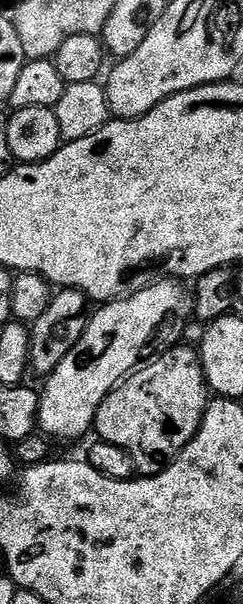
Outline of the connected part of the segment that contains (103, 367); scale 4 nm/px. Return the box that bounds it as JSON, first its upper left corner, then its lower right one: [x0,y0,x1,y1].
[37,278,191,440]

